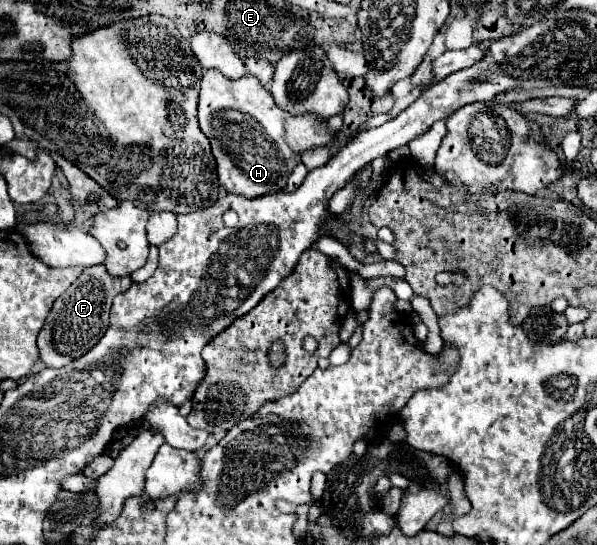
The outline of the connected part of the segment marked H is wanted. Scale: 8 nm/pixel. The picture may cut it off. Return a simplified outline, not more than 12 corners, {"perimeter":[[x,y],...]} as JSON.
{"perimeter":[[205,70],[199,124],[219,184],[279,192],[305,150],[335,140],[275,106],[251,74]]}

